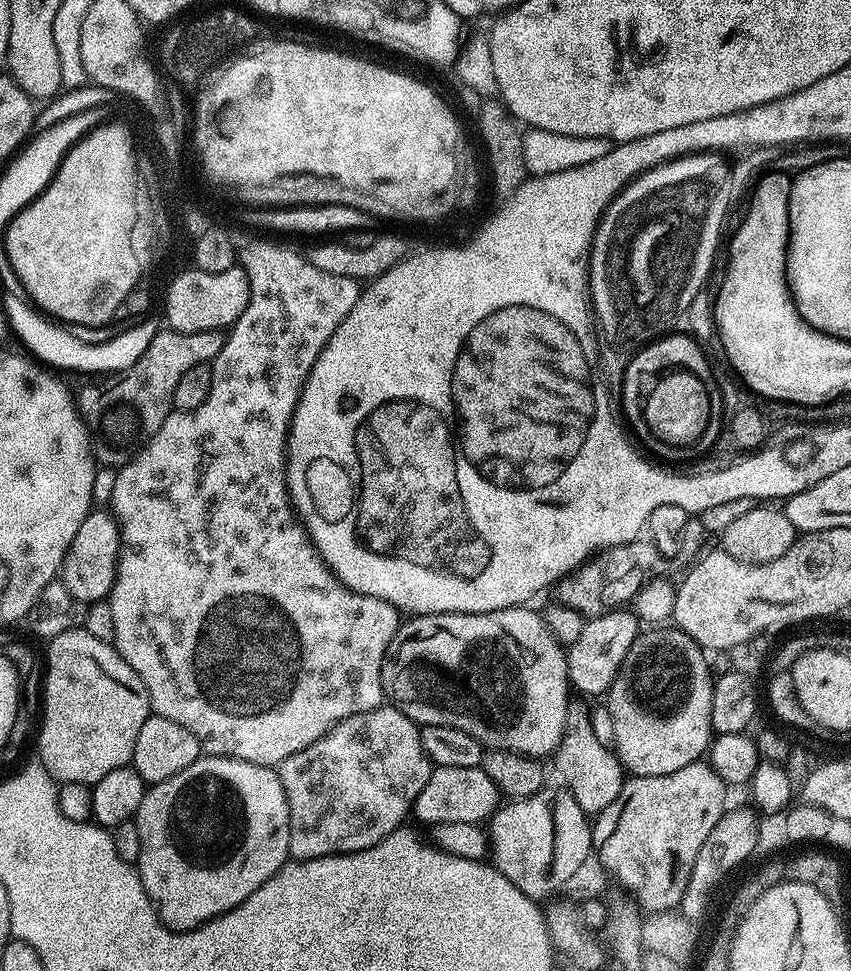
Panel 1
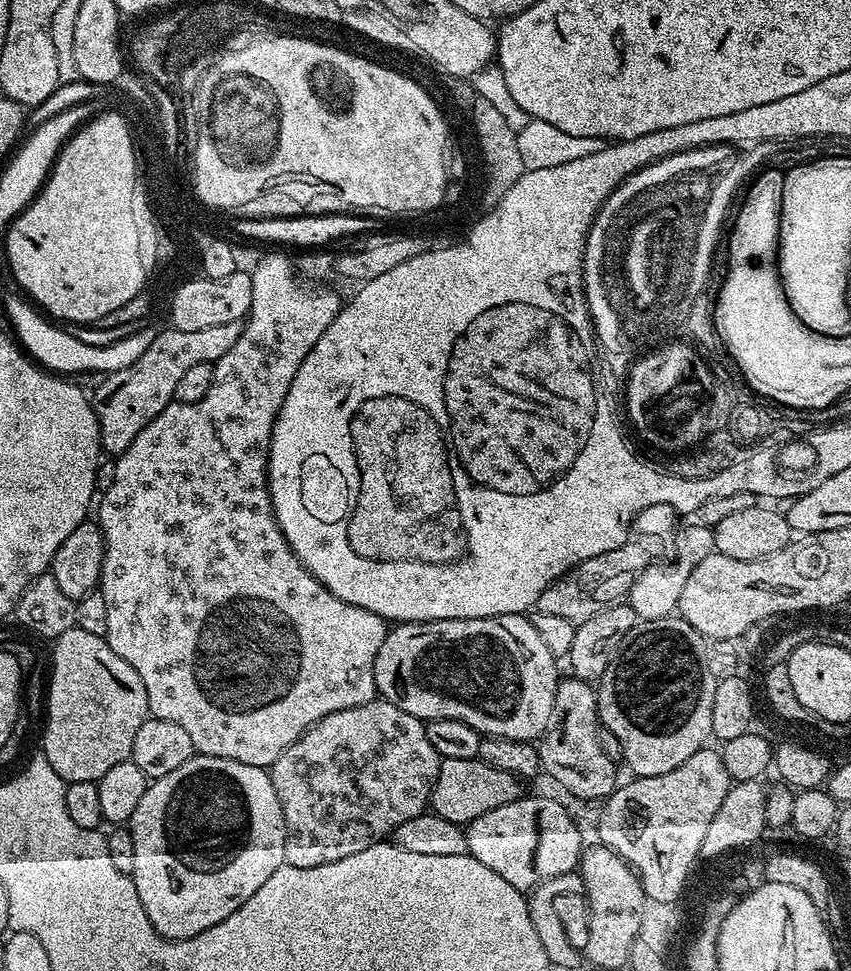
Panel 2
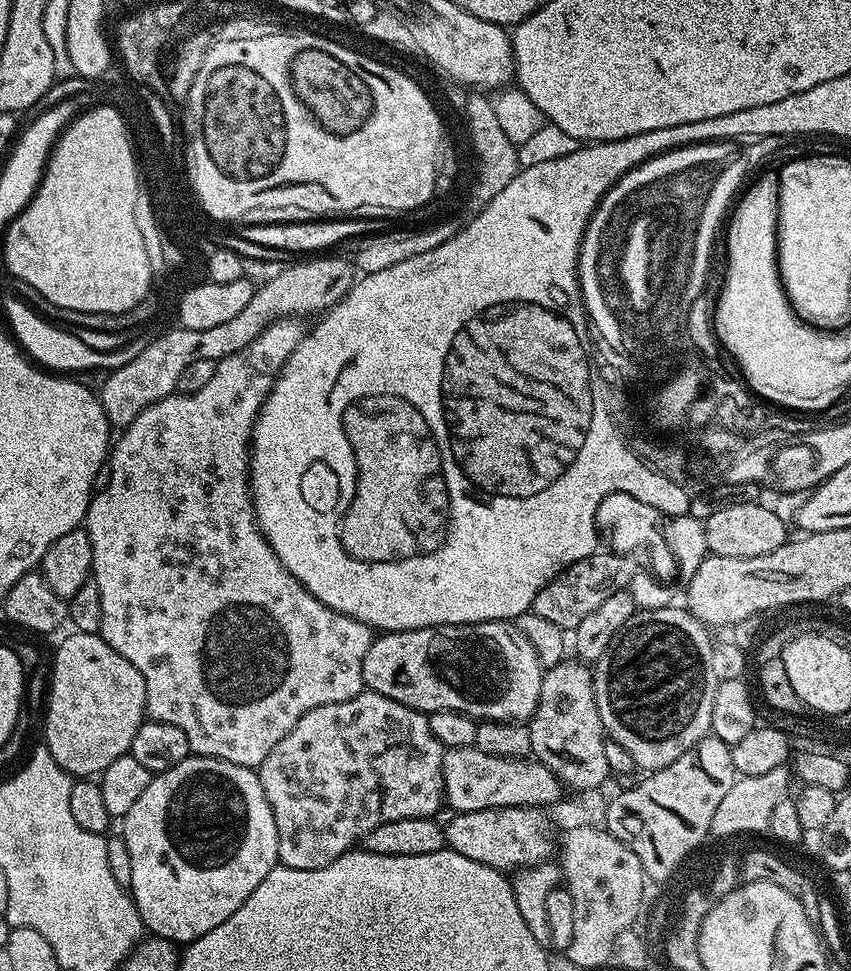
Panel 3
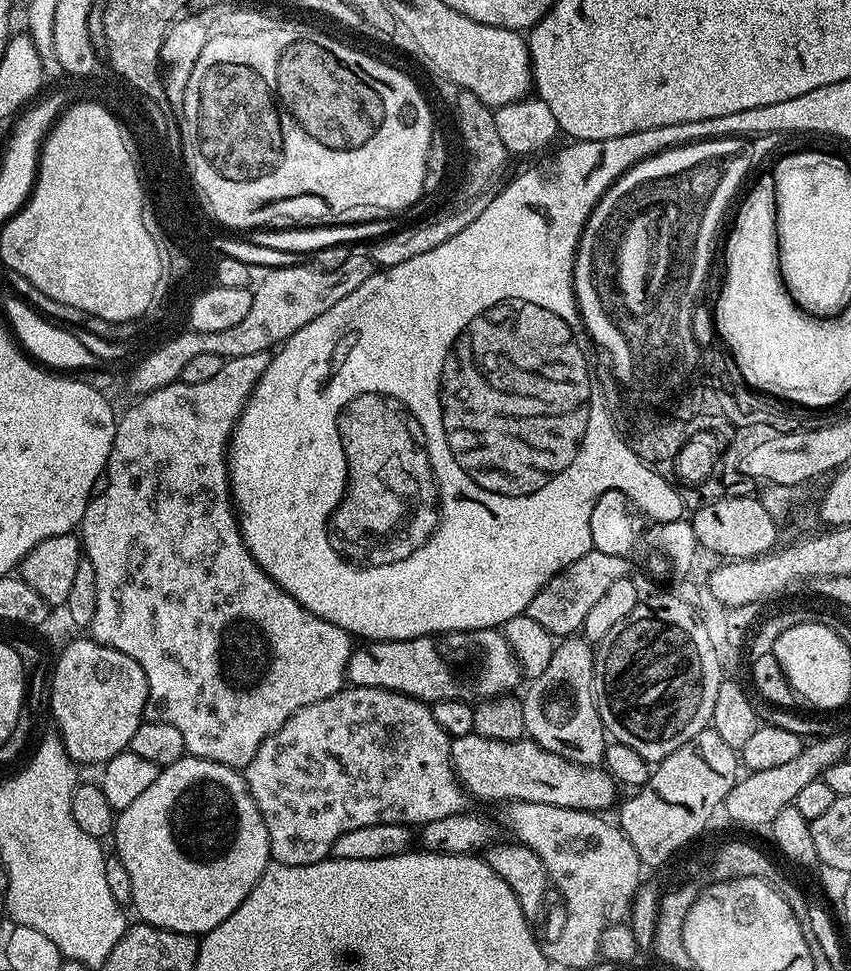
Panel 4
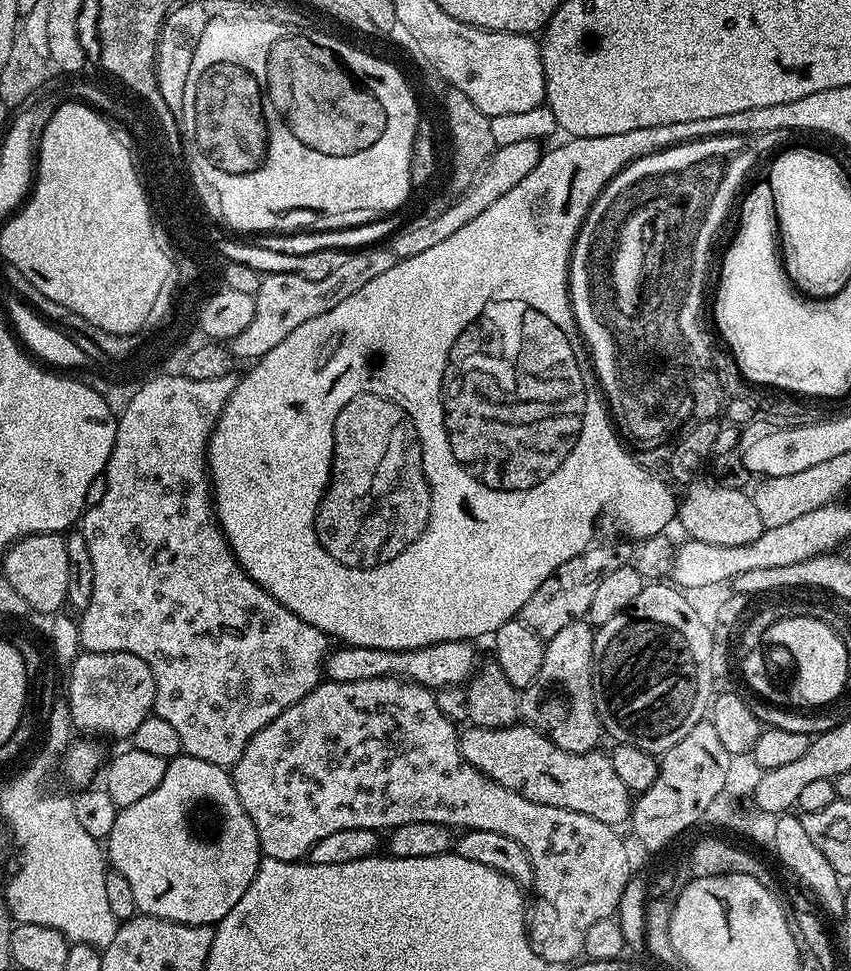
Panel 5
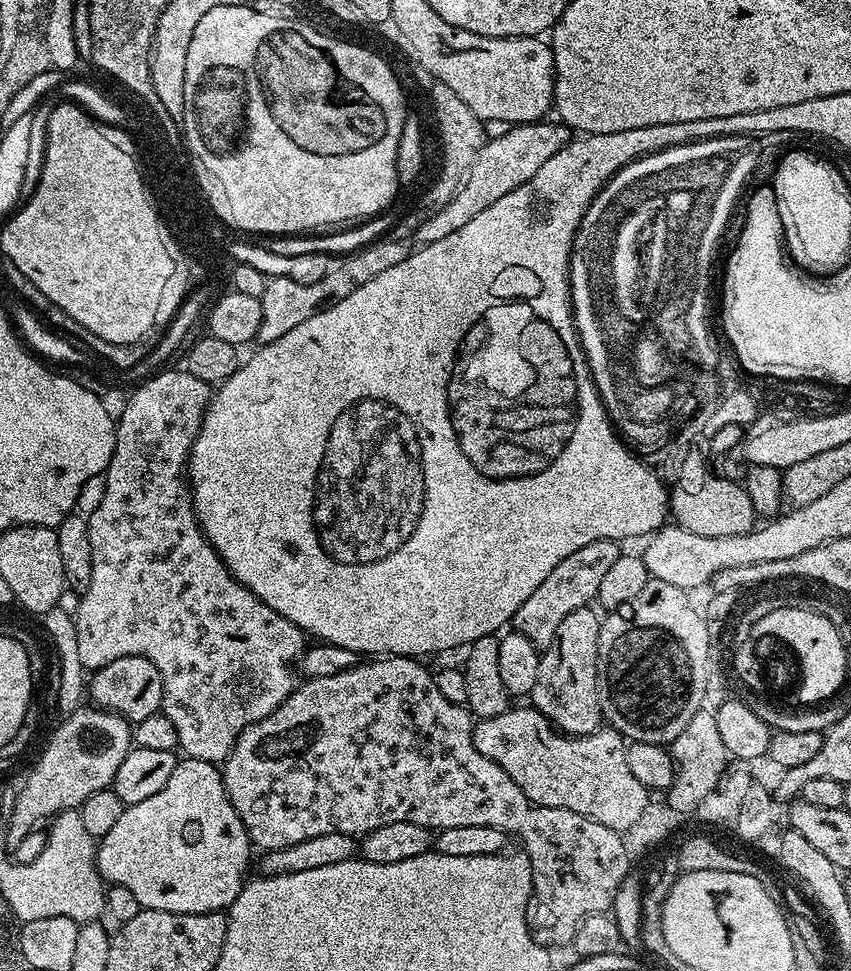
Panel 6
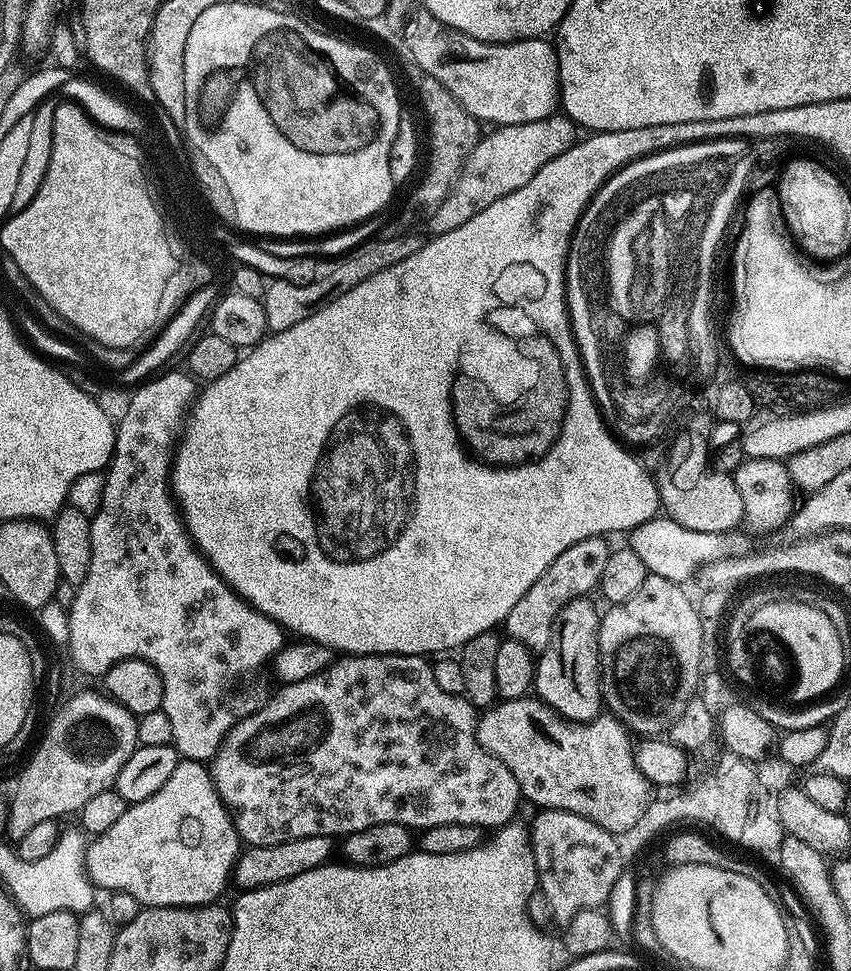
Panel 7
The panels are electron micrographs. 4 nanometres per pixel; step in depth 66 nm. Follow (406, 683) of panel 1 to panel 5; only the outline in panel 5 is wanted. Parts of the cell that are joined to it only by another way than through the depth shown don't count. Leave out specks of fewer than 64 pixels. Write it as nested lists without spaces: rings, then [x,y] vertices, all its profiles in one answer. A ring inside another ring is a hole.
[[[467,640],[454,642],[438,642],[434,646],[426,646],[418,650],[395,652],[394,650],[378,650],[370,646],[336,646],[329,651],[323,675],[329,680],[338,682],[358,682],[362,678],[382,678],[383,676],[400,676],[403,680],[412,680],[425,688],[445,688],[447,684],[463,685],[477,671],[475,643]]]

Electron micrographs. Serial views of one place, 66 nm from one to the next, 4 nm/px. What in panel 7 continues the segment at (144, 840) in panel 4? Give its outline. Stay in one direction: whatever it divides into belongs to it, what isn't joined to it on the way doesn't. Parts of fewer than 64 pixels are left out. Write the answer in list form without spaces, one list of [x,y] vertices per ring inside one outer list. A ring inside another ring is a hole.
[[[181,759],[180,765],[174,770],[174,774],[170,774],[170,782],[166,782],[166,786],[162,786],[162,790],[158,790],[158,794],[150,794],[150,798],[146,798],[142,802],[129,804],[122,814],[122,818],[118,818],[118,822],[114,822],[114,826],[110,826],[110,830],[106,830],[101,836],[95,837],[87,845],[84,854],[84,871],[97,889],[108,888],[109,893],[134,894],[134,898],[138,898],[138,902],[142,906],[150,908],[194,908],[198,904],[210,904],[221,899],[220,895],[223,894],[224,887],[230,884],[232,870],[236,867],[236,857],[240,855],[241,851],[242,841],[236,833],[236,823],[232,821],[232,815],[228,813],[228,808],[222,802],[222,798],[216,793],[211,771],[199,760]]]

